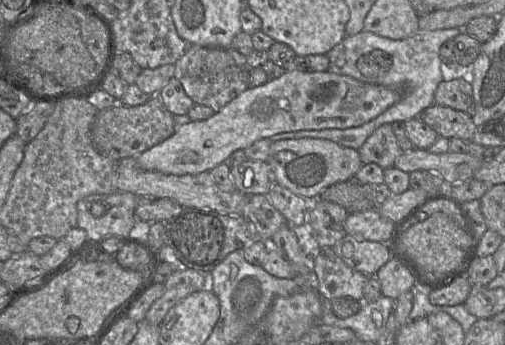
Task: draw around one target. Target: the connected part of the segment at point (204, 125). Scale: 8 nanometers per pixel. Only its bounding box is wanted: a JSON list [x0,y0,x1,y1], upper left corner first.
[136,71,399,175]

